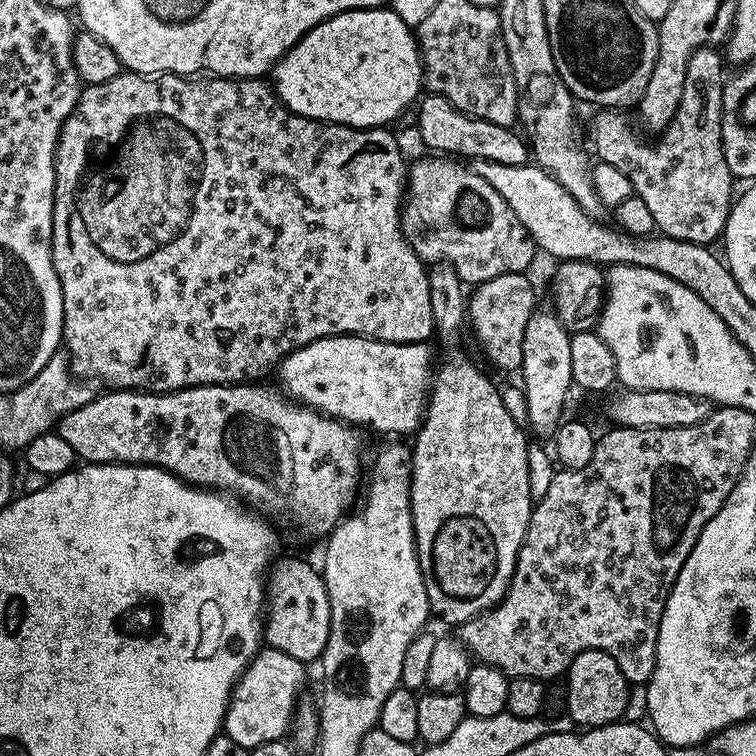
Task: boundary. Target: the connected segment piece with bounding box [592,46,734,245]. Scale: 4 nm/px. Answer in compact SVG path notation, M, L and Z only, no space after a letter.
M705 46L694 50L694 54L690 54L690 62L686 66L686 82L682 90L682 102L678 106L678 110L674 114L674 118L670 122L670 126L659 133L657 144L647 144L634 129L628 124L616 124L617 113L612 110L600 110L595 114L596 117L592 120L592 144L596 147L595 159L601 164L609 164L610 166L618 166L618 170L622 170L622 174L626 174L632 183L632 191L635 195L640 196L643 202L646 202L647 209L650 210L651 217L655 227L661 233L670 238L678 238L682 242L694 242L695 244L711 245L712 240L719 241L724 235L724 227L728 221L728 211L731 210L734 200L734 191L732 192L732 183L734 177L730 166L726 166L726 158L724 157L724 143L722 142L722 94L724 93L724 86L726 83L726 60L722 55L721 49L716 46Z

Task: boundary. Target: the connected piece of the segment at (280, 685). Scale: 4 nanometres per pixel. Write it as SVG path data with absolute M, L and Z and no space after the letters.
M261 647L232 687L232 697L224 715L223 735L234 738L238 746L246 746L249 750L262 746L262 742L285 739L301 699L304 672L306 665L298 658L290 658L290 654L282 654L282 650Z

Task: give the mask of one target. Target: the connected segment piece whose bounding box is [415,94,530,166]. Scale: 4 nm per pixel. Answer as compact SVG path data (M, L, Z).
M425 95L419 101L415 112L416 128L420 131L420 140L433 153L447 154L452 158L468 156L469 161L489 160L501 163L502 166L529 163L530 148L523 135L515 136L504 124L486 122L478 116L467 116L462 110L458 110L453 104L446 102L446 98Z

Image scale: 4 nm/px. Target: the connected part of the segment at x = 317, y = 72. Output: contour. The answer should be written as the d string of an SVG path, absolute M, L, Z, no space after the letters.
M388 6L359 8L323 20L276 63L271 69L271 76L270 84L276 97L291 112L326 124L345 124L348 128L391 125L391 120L417 103L424 82L420 50L413 29Z

